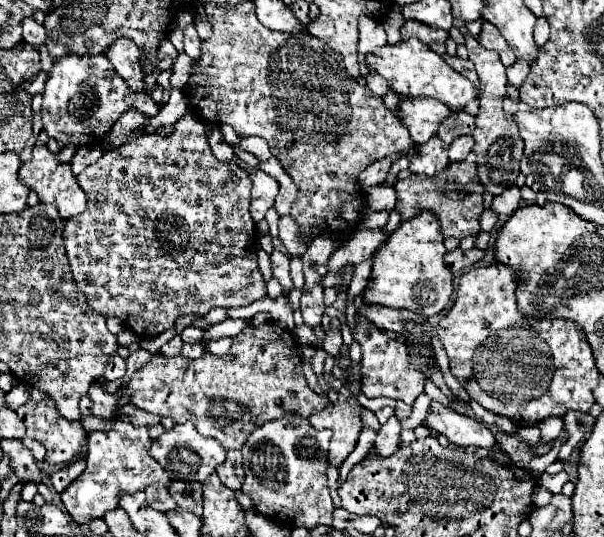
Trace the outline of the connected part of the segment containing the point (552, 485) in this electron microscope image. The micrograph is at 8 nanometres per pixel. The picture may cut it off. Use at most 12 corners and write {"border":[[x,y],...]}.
{"border":[[565,472],[555,476],[543,474],[541,488],[559,494],[569,480]]}

